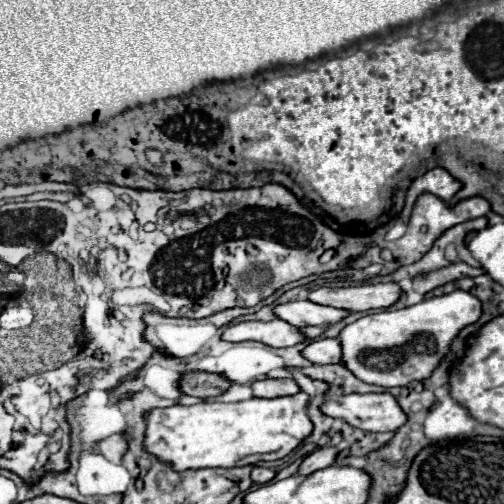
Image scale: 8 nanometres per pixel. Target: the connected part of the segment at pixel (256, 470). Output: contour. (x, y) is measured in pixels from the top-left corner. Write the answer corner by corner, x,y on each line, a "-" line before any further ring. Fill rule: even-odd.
254,466
252,468
252,472
250,472
250,478
252,478
252,482
256,482
256,484
266,484
266,482
270,482
272,478
274,478
274,470
270,470
270,468
262,468
262,466

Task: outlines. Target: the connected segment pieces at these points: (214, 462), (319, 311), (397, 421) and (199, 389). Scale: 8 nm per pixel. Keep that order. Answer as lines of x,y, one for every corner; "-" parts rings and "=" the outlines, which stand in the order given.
298,392
294,396
282,398
250,398
236,404
220,404
220,402
202,402
192,406
168,406
154,408
146,412
146,432
144,432
144,450
156,456
160,462
170,464
172,470
200,470
200,468
232,468
238,460
250,454
268,454
272,452
272,460
280,460
290,454
310,432
312,422
306,416
310,396
306,392
=
294,300
286,304
278,304
274,308
274,316
292,324
292,326
324,326
334,324
346,318
350,312
338,308
324,308
320,304
312,304
310,300
=
346,394
326,398
320,410
366,432
394,432
406,422
406,414
392,394
=
184,372
180,378
180,392
196,398
212,398
228,388
228,380
210,372

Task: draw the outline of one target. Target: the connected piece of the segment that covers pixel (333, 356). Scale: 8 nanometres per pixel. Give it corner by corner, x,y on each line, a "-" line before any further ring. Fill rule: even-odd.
320,338
304,346
302,356
312,364
338,364
340,362
340,342
334,338

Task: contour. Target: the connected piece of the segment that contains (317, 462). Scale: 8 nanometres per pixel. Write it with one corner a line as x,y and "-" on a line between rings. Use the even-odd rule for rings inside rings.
316,448
312,454
308,454
308,456
300,462
298,472
300,472
300,474
310,474
310,472
322,470
322,468
334,464
336,454
338,454
336,448

